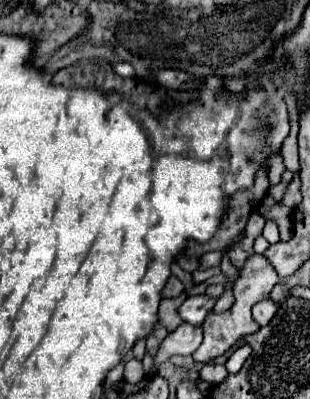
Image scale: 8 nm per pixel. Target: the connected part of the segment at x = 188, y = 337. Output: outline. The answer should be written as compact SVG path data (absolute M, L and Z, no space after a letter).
M189 323L179 325L159 345L157 355L153 359L153 373L157 373L159 365L165 363L171 355L191 355L201 345L201 341L203 341L201 327L193 327Z

